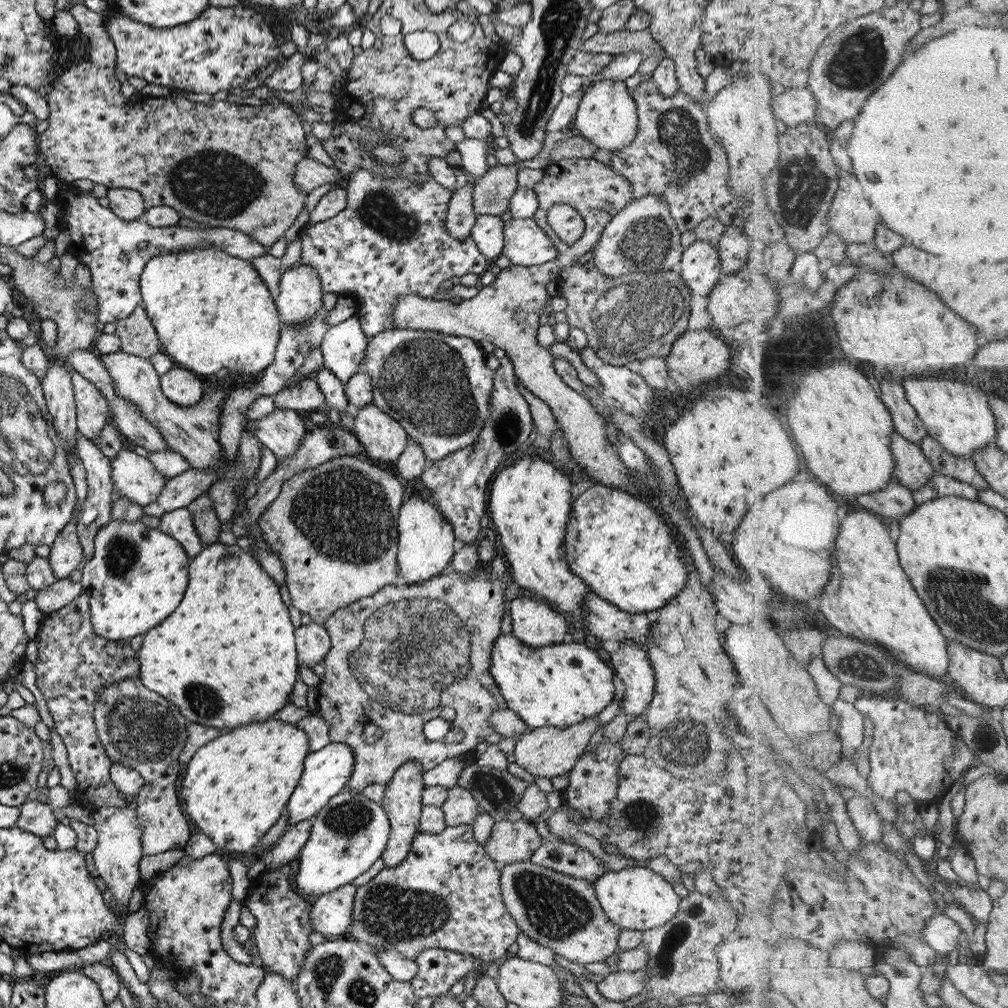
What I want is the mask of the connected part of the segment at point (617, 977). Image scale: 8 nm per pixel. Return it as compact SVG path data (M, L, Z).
M644 969L633 972L618 970L609 973L601 982L598 982L596 989L607 1000L621 1002L637 993L642 993L646 980L648 980L648 972Z

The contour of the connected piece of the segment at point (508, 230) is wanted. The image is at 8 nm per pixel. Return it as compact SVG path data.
M509 218L502 223L501 254L519 266L540 265L555 258L553 242L532 218Z

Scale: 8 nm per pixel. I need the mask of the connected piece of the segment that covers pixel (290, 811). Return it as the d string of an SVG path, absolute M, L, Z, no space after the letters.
M329 743L315 752L308 752L303 761L297 786L288 798L286 807L287 827L315 816L330 798L343 790L354 767L354 752L345 743Z

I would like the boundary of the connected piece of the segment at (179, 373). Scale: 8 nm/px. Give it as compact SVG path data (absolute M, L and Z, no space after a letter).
M179 366L171 367L167 373L158 377L162 393L173 404L191 406L203 396L203 386L193 371Z

